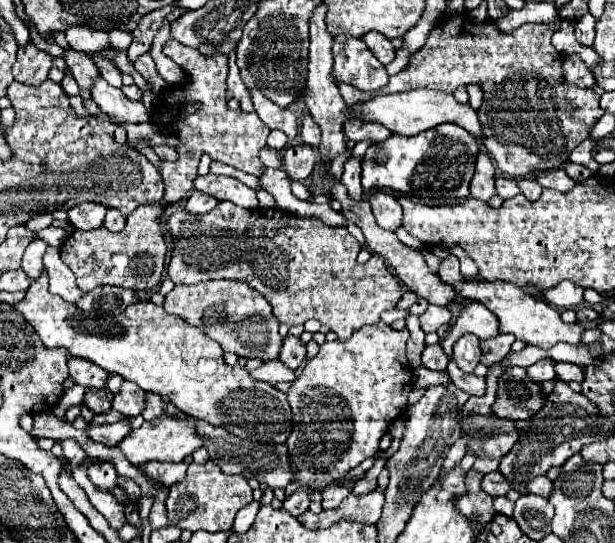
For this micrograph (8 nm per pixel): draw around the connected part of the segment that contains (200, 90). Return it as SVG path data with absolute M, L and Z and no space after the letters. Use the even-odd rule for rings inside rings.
M175 38L167 42L163 52L187 72L187 82L183 86L169 86L167 92L163 92L163 96L157 98L157 104L151 110L153 120L165 124L165 130L177 134L177 138L181 140L181 146L177 150L179 160L163 162L161 166L161 176L165 180L165 204L173 204L173 202L187 198L189 190L193 188L199 158L203 152L209 152L213 160L235 166L237 170L243 170L247 174L259 176L263 172L263 164L259 162L257 152L265 146L265 138L271 130L259 120L257 112L245 114L241 110L227 108L227 98L225 98L227 58L225 56L203 56L199 50L187 48L179 44ZM191 102L199 102L201 110L197 110L191 116L183 116L183 108Z

